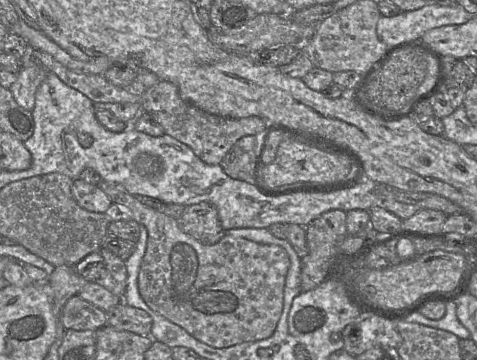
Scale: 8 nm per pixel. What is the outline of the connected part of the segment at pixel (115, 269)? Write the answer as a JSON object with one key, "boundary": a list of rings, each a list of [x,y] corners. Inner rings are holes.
{"boundary":[[[101,247],[78,262],[75,272],[89,283],[100,284],[114,295],[124,300],[127,286],[125,261],[108,249]]]}

